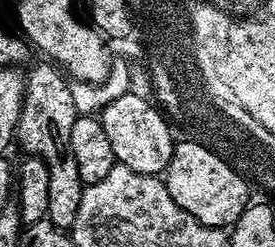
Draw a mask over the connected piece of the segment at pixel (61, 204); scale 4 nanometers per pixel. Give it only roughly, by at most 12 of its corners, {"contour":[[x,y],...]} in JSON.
{"contour":[[25,76],[16,143],[45,160],[48,218],[73,228],[83,181],[70,134],[80,108],[67,76]]}

